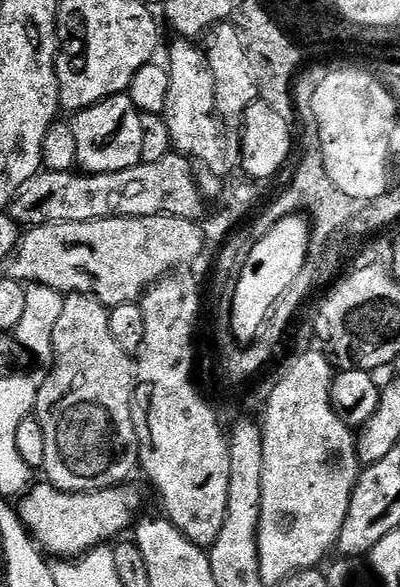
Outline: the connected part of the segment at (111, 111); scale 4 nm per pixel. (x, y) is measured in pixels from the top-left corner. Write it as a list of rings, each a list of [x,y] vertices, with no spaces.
[[[119,93],[113,97],[102,99],[89,109],[75,114],[70,124],[74,131],[74,140],[78,146],[77,166],[85,173],[113,173],[114,171],[126,171],[126,167],[139,165],[142,155],[142,119],[140,108],[133,103],[127,93]]]

